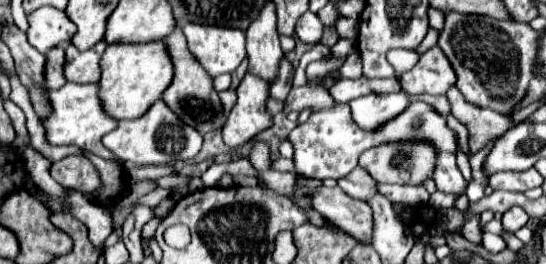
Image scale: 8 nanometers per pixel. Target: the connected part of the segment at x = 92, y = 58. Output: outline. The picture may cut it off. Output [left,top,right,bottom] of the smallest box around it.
[63,41,107,83]

